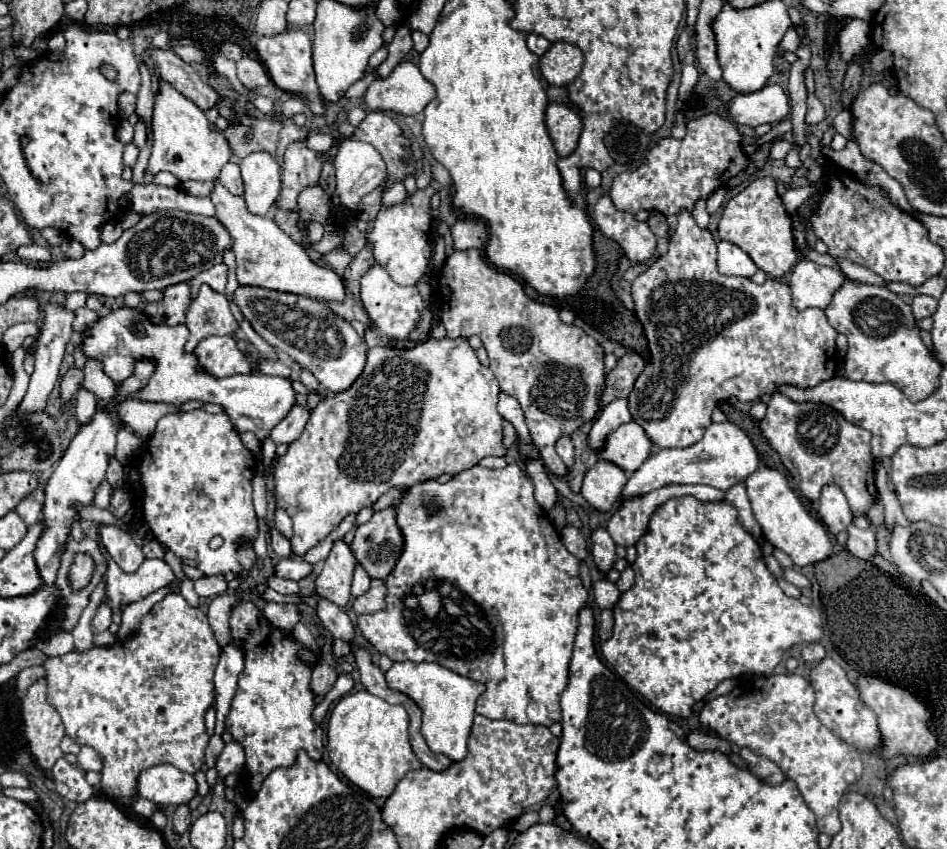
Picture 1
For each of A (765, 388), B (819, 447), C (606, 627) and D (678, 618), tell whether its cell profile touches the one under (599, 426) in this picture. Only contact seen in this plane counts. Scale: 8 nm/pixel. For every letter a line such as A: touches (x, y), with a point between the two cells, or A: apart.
A: touches (629, 409)
B: apart
C: apart
D: apart

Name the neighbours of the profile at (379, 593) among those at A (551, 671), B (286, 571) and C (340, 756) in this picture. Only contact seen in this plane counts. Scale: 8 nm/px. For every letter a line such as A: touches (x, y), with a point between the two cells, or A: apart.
A: touches (385, 602)
B: apart
C: apart

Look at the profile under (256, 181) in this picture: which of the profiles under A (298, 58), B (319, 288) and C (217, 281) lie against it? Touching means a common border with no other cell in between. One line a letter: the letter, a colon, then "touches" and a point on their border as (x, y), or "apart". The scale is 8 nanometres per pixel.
A: apart
B: touches (252, 212)
C: apart

